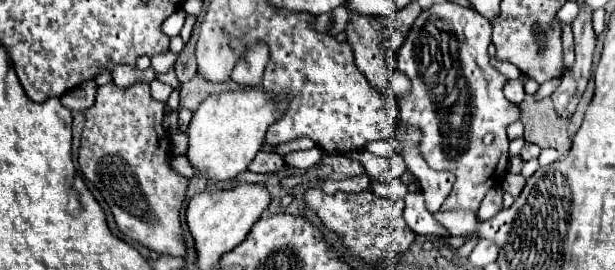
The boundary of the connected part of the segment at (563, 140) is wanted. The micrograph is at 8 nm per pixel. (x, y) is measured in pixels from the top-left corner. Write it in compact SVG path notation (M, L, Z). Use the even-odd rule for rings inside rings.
M531 95L517 105L521 111L521 123L525 127L525 141L539 145L541 149L553 147L559 153L571 149L571 139L567 135L567 121L557 119L555 109L549 107L549 99L535 101Z

